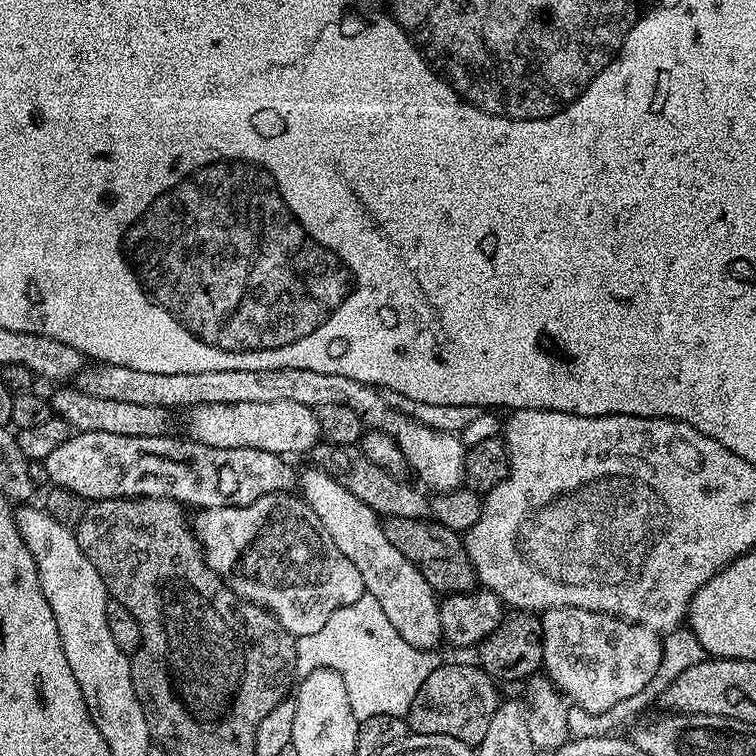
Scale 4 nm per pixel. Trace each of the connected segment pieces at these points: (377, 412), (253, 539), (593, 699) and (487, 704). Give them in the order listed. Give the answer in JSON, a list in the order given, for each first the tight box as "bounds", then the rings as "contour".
[{"bounds":[78,362,467,492],"contour":[[[99,362],[93,363],[91,368],[79,381],[78,387],[81,390],[86,394],[94,394],[94,398],[111,398],[114,402],[131,402],[137,406],[190,410],[197,404],[298,402],[301,406],[315,410],[322,406],[346,405],[361,416],[365,425],[391,436],[400,448],[407,467],[410,466],[424,483],[434,488],[433,491],[451,492],[465,483],[467,449],[455,433],[443,432],[428,424],[422,424],[402,410],[396,412],[390,408],[383,397],[385,395],[379,389],[371,384],[342,377],[342,374],[318,374],[318,370],[301,368],[198,370],[198,374],[150,374],[146,370],[130,370],[130,366]]]},{"bounds":[194,492,366,638],"contour":[[[275,492],[246,506],[205,508],[194,516],[204,559],[242,600],[259,604],[295,638],[326,626],[334,610],[366,595],[358,566],[334,546],[322,518],[292,492]]]},{"bounds":[540,608,662,712],"contour":[[[547,608],[540,616],[543,671],[572,704],[605,712],[638,694],[662,662],[661,637],[645,624],[581,608]]]},{"bounds":[406,663,502,746],"contour":[[[475,663],[447,664],[436,668],[434,674],[422,682],[422,690],[414,694],[406,717],[408,727],[415,734],[449,736],[463,744],[479,746],[502,703],[497,681]]]}]

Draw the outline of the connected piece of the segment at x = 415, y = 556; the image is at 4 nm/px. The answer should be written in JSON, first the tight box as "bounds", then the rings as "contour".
{"bounds":[383,517,477,594],"contour":[[[383,517],[386,538],[397,550],[402,550],[418,570],[422,570],[422,578],[430,582],[437,594],[449,592],[470,592],[477,587],[476,571],[470,562],[470,554],[466,554],[466,546],[461,533],[437,524],[431,518],[390,518]]]}

